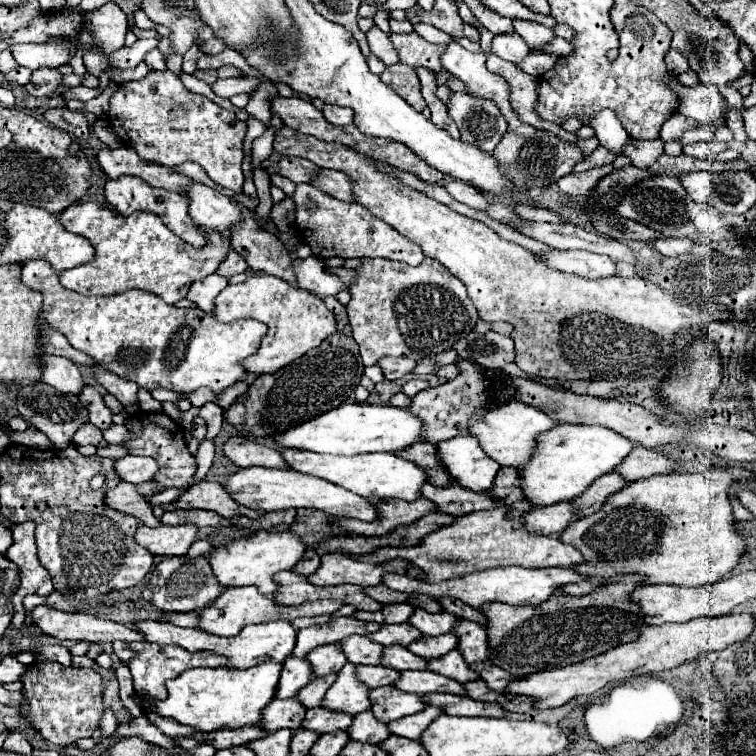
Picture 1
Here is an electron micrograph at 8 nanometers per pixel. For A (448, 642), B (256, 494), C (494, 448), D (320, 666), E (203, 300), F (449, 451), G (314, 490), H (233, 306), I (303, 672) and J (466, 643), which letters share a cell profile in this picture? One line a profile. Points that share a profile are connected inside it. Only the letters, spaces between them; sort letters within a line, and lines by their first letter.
A
B G
C
D
E
F
H
I
J

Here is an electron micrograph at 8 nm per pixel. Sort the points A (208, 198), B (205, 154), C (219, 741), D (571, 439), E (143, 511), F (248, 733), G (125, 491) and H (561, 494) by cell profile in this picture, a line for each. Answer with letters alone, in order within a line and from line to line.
A
B
C F
D H
E G

